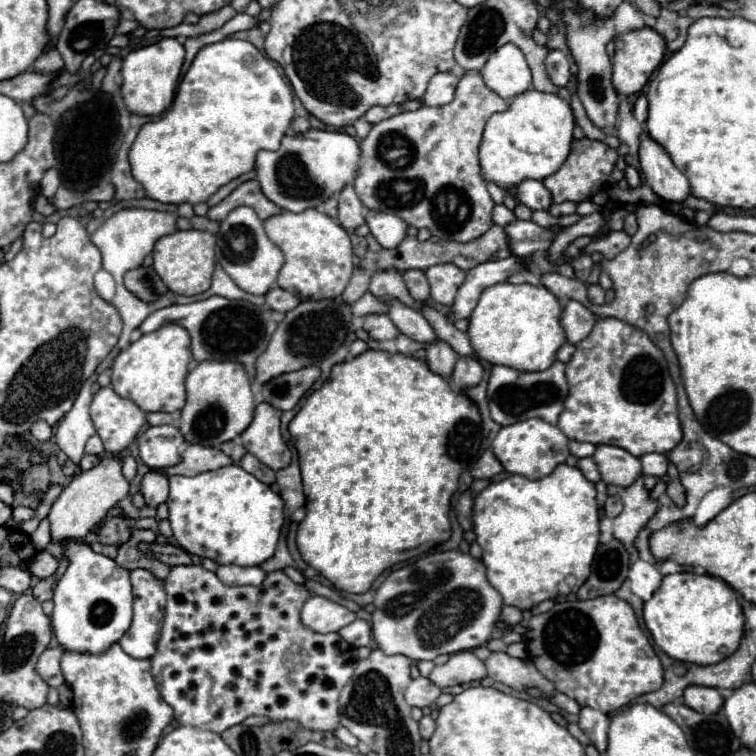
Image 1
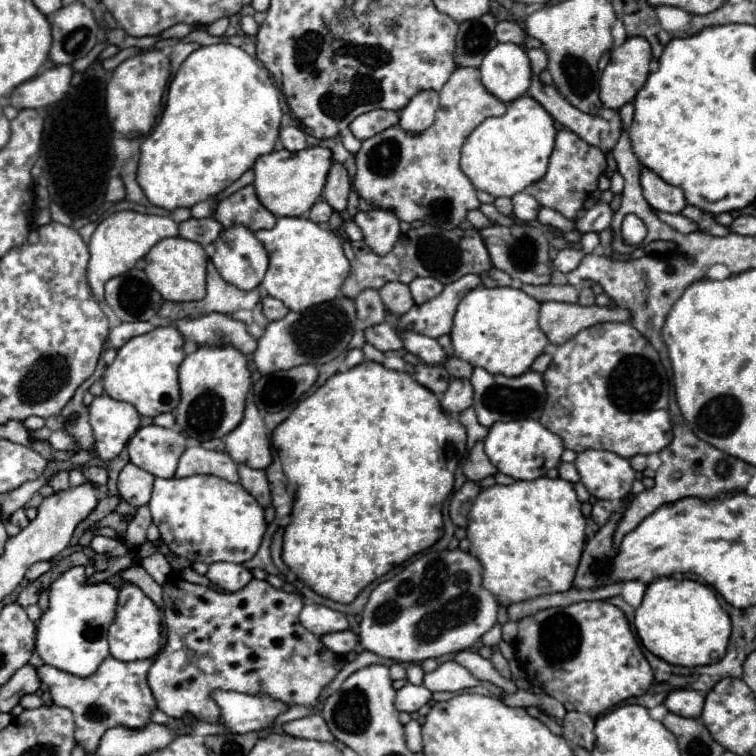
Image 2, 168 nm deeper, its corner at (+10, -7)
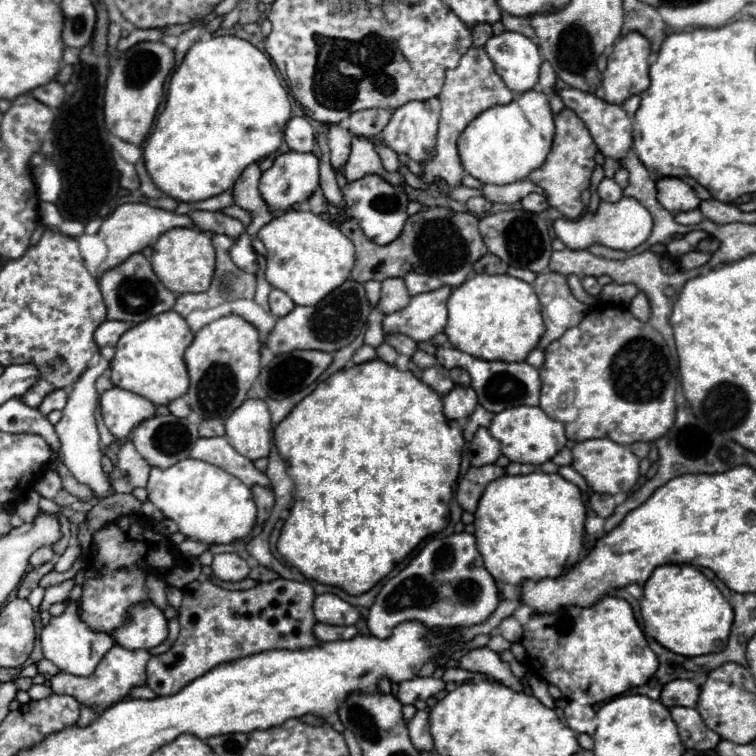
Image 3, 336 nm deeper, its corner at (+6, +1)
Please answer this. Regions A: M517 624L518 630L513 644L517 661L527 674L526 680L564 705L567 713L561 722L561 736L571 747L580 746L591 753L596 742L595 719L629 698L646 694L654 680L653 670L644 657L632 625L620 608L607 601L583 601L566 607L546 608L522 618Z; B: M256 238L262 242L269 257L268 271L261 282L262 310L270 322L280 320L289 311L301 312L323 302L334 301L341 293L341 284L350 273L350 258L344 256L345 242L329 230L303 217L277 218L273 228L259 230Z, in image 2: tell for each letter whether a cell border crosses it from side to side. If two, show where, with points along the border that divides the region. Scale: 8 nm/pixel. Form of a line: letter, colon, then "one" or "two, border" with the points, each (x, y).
A: two, border (567, 711), (581, 711), (595, 718)
B: two, border (262, 294), (276, 297), (289, 310)

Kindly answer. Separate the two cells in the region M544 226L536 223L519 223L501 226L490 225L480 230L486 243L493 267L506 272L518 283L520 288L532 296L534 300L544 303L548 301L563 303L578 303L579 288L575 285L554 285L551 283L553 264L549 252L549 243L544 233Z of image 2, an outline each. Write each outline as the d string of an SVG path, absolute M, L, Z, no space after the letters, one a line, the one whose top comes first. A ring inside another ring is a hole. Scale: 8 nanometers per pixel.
M515 222L510 226L490 225L480 230L480 234L490 253L493 267L509 274L518 284L544 285L551 283L554 271L544 229L544 226L536 223Z
M519 284L520 288L532 296L534 300L544 303L548 301L563 303L578 303L579 288L575 285L544 285Z

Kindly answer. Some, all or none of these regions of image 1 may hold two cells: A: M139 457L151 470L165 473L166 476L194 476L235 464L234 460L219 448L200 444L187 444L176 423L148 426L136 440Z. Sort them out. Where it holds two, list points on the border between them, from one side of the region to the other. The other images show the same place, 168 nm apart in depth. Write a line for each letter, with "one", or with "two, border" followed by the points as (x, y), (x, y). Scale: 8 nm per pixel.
A: two, border (186, 443), (180, 452), (180, 459), (177, 463), (168, 466), (163, 472)

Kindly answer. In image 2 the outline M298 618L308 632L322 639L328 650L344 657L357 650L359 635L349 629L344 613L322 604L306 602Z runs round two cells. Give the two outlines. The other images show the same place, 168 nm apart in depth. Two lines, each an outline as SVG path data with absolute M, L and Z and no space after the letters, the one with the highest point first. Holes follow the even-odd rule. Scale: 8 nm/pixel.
M306 602L304 608L301 608L298 618L300 624L318 638L321 638L324 634L349 629L344 613L332 610L332 608L322 604Z
M350 629L324 634L321 639L328 650L344 657L349 652L356 651L359 646L359 635Z

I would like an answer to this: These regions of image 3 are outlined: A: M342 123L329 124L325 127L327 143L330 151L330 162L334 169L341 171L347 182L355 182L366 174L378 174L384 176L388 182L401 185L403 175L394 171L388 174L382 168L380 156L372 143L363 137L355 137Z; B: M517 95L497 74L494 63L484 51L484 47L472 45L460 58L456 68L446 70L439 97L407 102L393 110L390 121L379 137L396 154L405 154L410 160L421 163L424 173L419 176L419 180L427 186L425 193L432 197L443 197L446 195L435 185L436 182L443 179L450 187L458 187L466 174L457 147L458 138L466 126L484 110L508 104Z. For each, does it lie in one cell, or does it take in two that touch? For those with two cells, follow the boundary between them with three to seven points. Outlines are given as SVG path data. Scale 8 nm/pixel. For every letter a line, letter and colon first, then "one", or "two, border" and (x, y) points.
A: two, border (354, 136), (351, 141), (350, 152), (343, 164), (342, 170)
B: two, border (439, 97), (440, 115), (438, 118), (435, 151), (432, 157), (421, 163)

